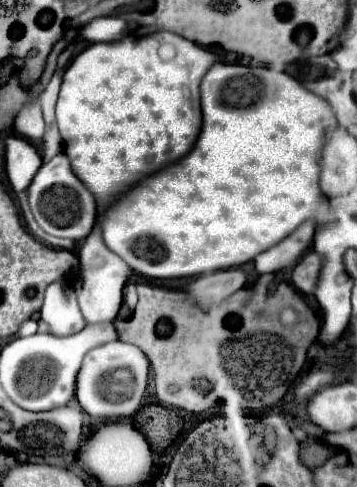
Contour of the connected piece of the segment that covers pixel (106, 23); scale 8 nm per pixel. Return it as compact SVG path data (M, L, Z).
M97 17L81 29L81 35L91 43L117 41L117 39L121 39L125 25L127 23L123 19L117 19L117 17Z

